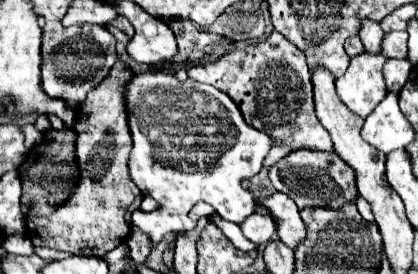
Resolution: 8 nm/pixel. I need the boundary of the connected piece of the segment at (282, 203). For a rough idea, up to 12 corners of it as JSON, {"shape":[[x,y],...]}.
{"shape":[[284,194],[262,200],[280,220],[280,240],[298,248],[306,224],[294,200]]}

